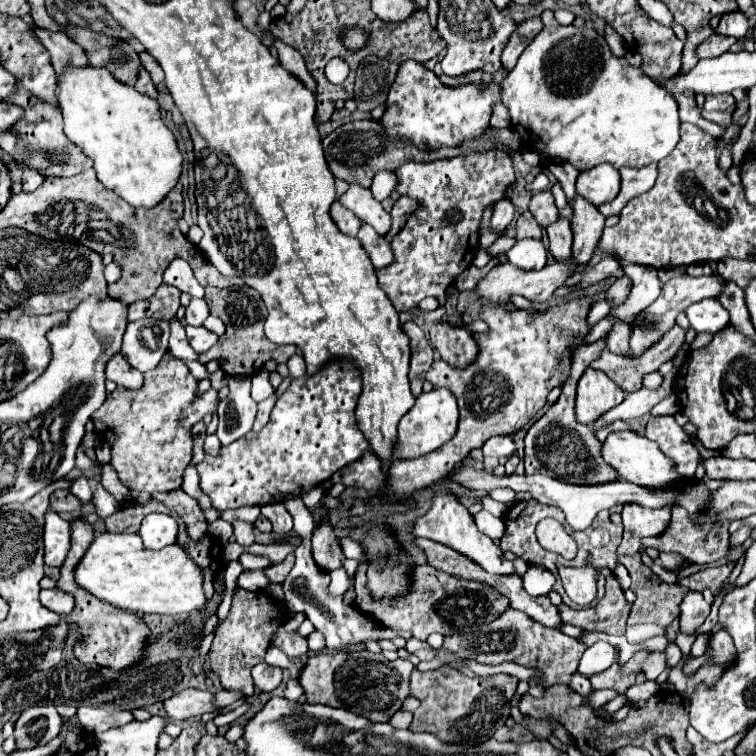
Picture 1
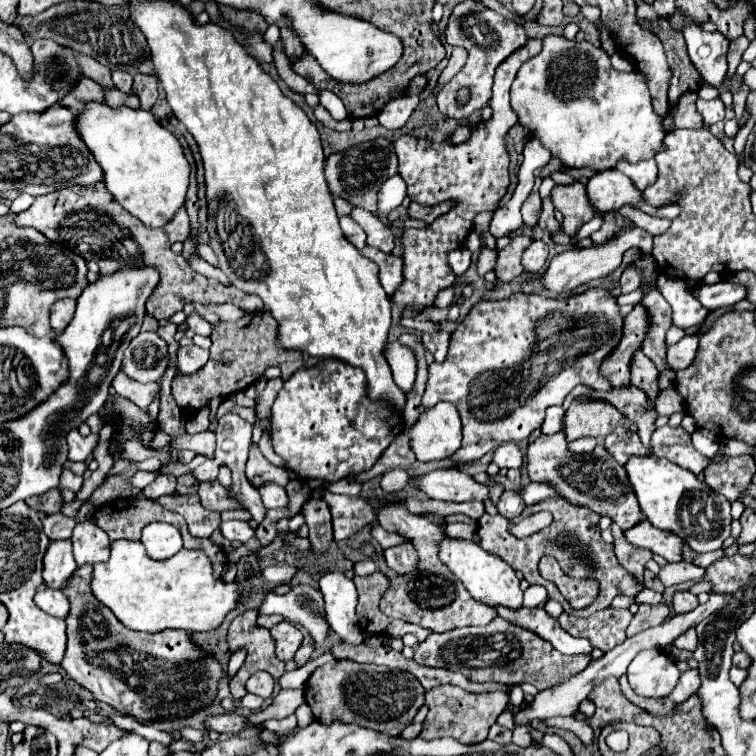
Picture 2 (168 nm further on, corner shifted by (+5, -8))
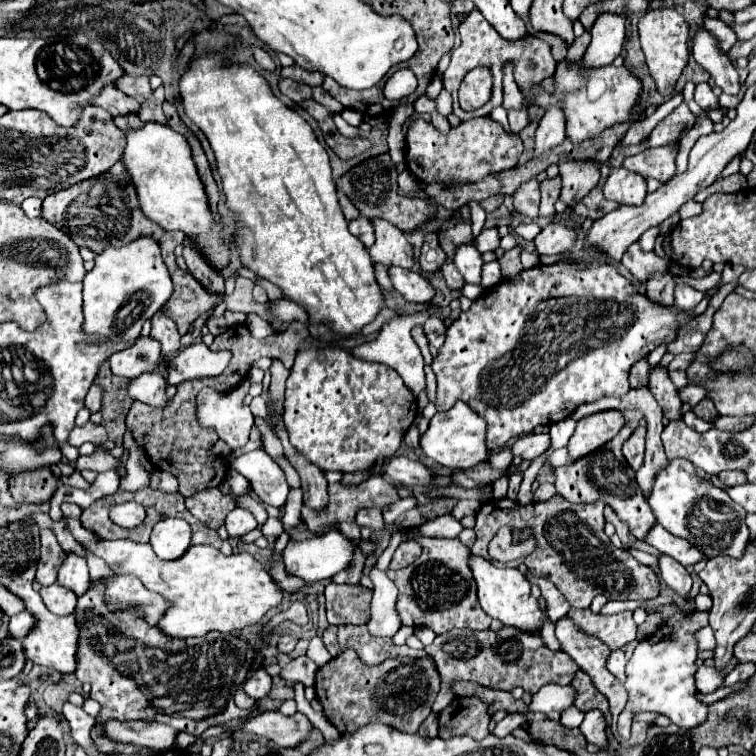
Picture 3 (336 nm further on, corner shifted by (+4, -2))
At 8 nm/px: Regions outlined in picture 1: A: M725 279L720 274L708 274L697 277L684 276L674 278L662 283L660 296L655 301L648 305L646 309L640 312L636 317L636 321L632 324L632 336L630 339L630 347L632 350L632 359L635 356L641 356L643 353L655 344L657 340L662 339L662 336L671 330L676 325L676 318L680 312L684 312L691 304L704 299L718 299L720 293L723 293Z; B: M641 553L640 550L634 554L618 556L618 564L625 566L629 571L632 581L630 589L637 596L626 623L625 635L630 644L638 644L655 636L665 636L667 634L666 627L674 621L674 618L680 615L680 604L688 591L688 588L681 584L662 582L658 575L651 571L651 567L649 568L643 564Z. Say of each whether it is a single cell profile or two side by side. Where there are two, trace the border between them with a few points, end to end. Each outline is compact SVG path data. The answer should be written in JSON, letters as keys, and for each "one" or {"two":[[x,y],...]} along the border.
{"A":"one","B":{"two":[[627,626],[642,622],[652,622],[665,627]]}}

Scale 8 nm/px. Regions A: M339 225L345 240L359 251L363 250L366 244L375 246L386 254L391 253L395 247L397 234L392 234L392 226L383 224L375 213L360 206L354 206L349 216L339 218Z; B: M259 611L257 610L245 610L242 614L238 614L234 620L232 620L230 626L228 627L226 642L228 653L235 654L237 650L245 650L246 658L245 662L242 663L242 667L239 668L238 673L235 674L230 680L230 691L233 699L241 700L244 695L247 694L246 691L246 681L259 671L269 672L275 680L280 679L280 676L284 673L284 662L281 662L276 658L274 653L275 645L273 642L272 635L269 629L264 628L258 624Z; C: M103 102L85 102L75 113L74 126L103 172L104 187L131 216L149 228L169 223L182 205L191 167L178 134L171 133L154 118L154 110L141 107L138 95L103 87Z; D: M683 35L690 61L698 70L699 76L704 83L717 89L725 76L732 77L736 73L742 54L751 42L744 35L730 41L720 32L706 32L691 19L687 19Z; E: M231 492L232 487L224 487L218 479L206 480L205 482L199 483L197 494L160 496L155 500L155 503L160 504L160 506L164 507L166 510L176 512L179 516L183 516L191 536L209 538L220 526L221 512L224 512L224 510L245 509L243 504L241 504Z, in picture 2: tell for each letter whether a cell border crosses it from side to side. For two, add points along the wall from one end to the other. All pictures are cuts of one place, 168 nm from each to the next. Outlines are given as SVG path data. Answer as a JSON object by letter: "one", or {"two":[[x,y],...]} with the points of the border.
{"A":{"two":[[349,217],[361,228],[367,243]]},"B":"one","C":{"two":[[102,102],[113,106],[125,104],[131,107],[140,107]]},"D":{"two":[[730,41],[725,55],[727,74]]},"E":{"two":[[198,493],[199,502],[207,510],[219,513]]}}

